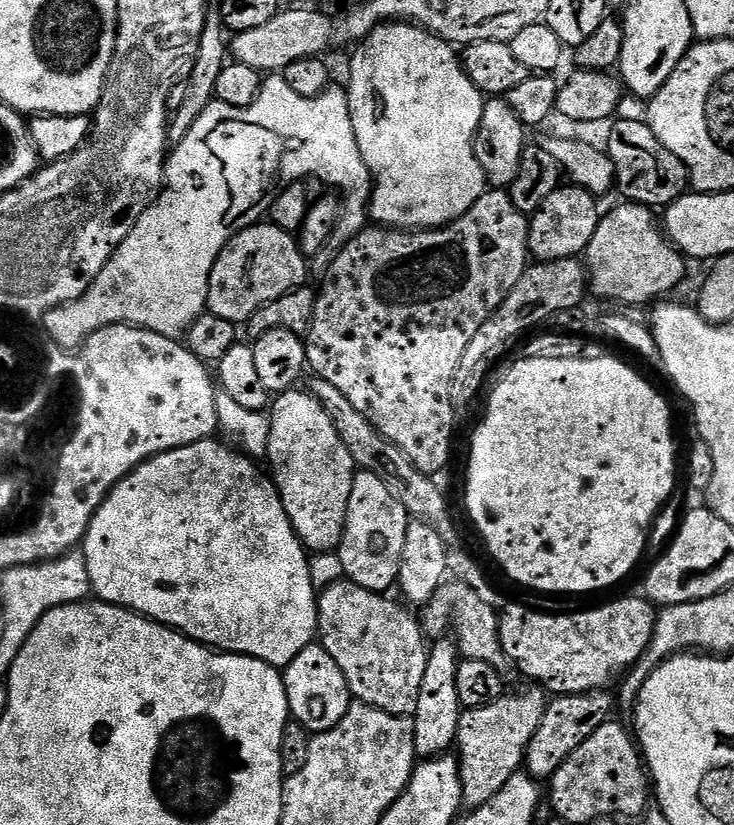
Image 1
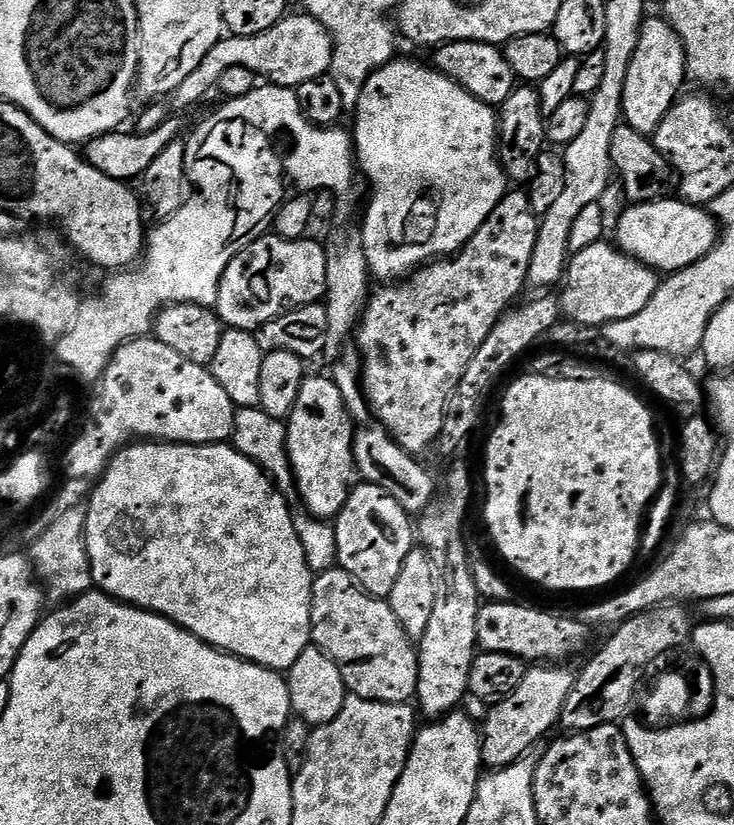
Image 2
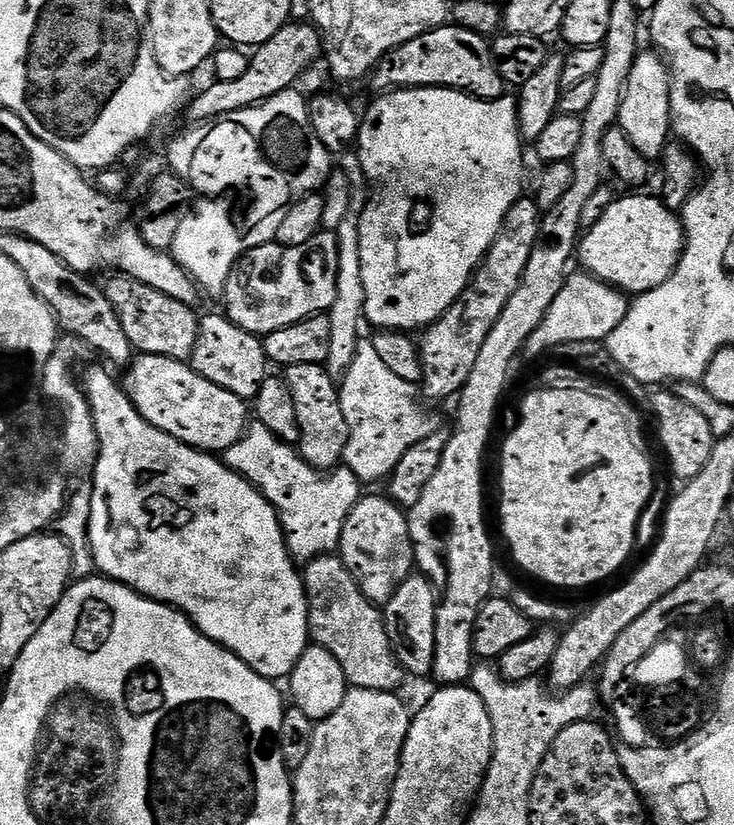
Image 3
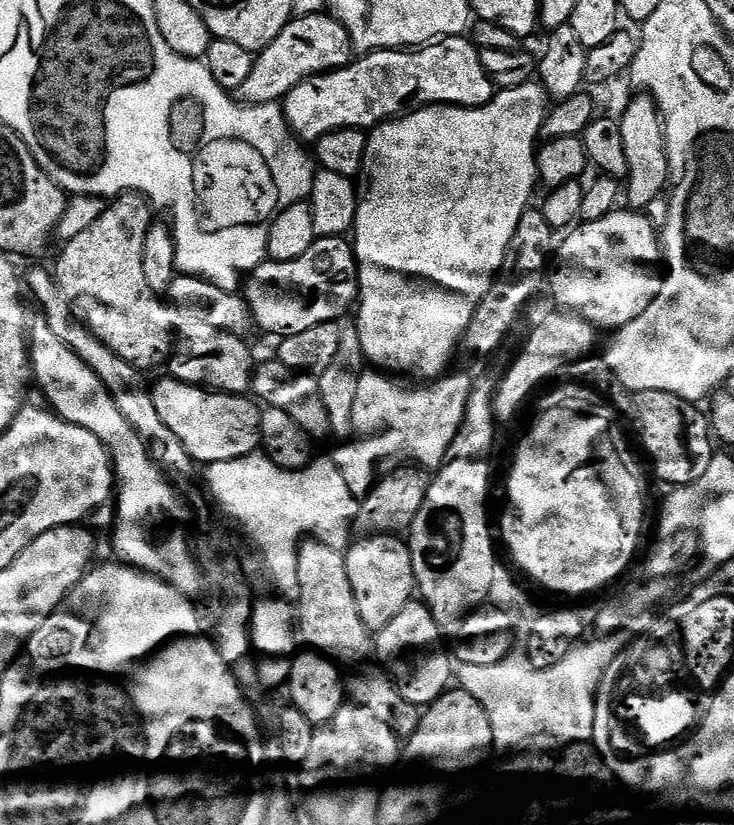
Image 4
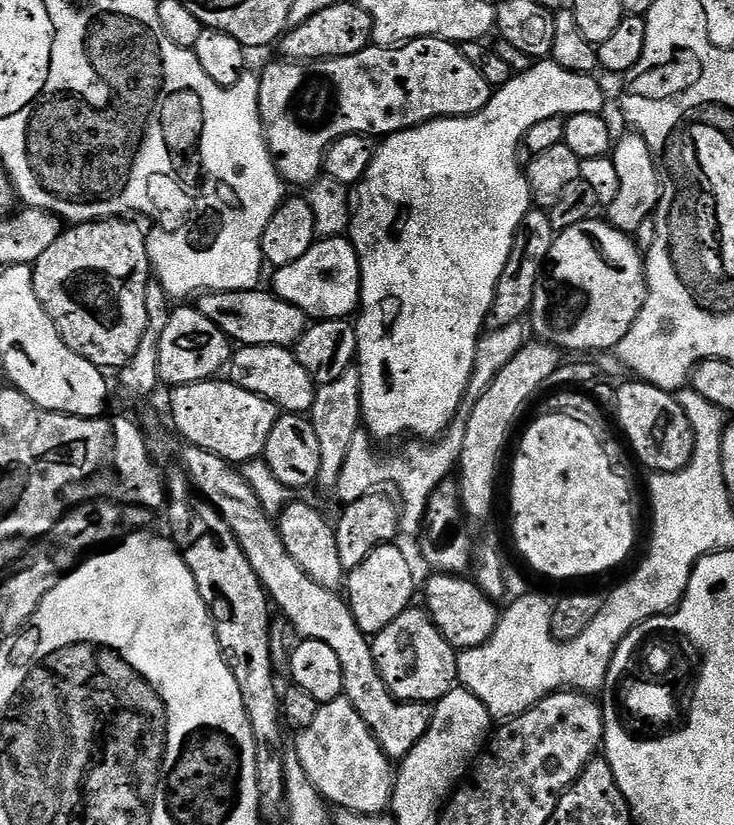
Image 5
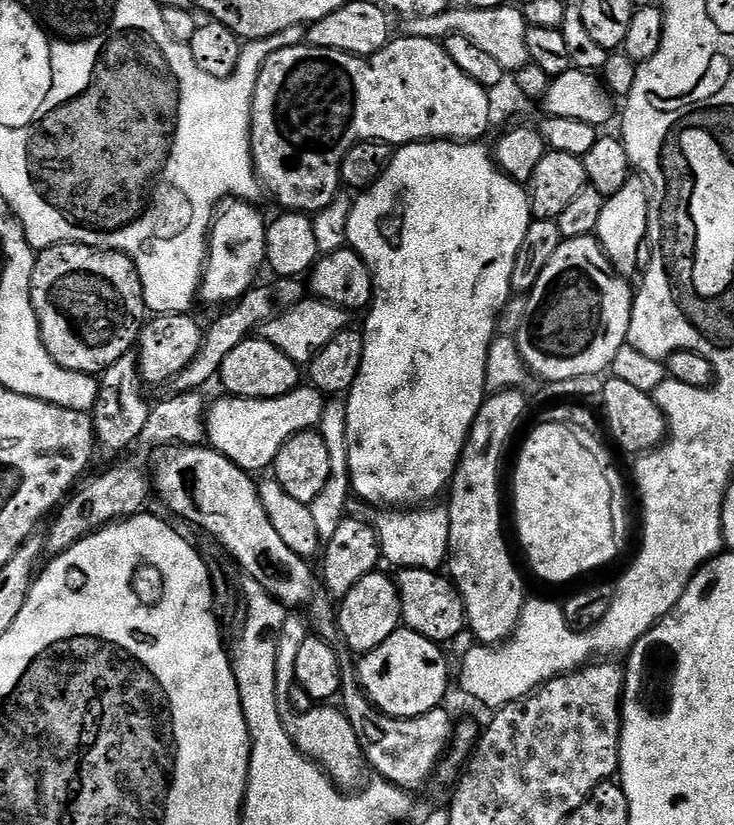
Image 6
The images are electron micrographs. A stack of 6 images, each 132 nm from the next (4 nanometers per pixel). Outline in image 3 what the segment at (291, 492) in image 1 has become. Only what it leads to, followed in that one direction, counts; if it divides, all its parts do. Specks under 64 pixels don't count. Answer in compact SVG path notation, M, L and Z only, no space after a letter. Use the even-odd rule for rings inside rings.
M316 366L311 369L312 376L300 377L296 374L290 380L292 397L296 403L296 413L300 421L300 438L298 451L306 463L317 470L332 470L343 461L344 451L348 445L348 427L346 418L342 414L340 393L337 381L328 377L327 367ZM328 468L328 469L324 469Z

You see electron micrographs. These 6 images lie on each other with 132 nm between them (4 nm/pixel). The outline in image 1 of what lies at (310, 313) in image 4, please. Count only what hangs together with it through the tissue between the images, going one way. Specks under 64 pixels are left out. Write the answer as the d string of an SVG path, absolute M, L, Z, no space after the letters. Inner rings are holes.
M257 222L242 230L222 249L208 279L207 311L226 318L237 326L243 325L262 306L282 298L308 281L306 253L297 237L284 232L271 222Z

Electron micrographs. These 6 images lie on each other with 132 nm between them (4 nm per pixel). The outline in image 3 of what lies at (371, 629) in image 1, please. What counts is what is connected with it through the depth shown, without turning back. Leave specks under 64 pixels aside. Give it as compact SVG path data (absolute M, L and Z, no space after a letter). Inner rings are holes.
M322 556L309 563L305 588L309 599L310 630L319 647L327 649L342 666L352 688L396 692L406 671L396 657L381 609L365 598L339 557Z

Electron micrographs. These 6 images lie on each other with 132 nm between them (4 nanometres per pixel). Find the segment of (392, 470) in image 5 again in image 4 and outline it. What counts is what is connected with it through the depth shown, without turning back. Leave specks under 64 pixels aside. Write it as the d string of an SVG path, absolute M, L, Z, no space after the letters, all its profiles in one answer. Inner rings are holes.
M380 370L361 371L353 406L354 438L344 444L349 443L345 448L334 453L338 470L342 470L342 478L346 478L346 486L350 486L352 495L357 498L367 496L377 479L376 467L391 456L405 456L408 459L405 461L415 462L424 470L439 469L464 420L464 401L474 383L473 377L464 372L445 375L425 383L425 388L416 389L403 388L391 379L395 380Z

